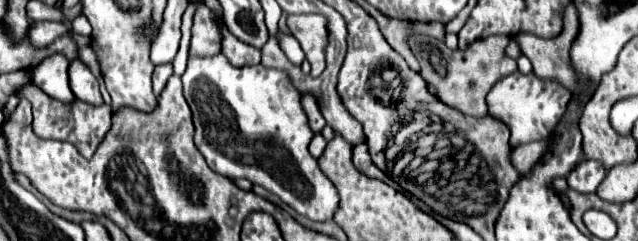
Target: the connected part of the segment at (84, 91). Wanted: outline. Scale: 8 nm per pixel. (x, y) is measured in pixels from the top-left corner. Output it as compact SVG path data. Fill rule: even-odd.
M80 58L70 62L68 74L70 74L70 88L72 88L76 98L80 98L80 100L84 100L88 104L94 104L94 106L102 104L98 80L94 78L90 68Z

